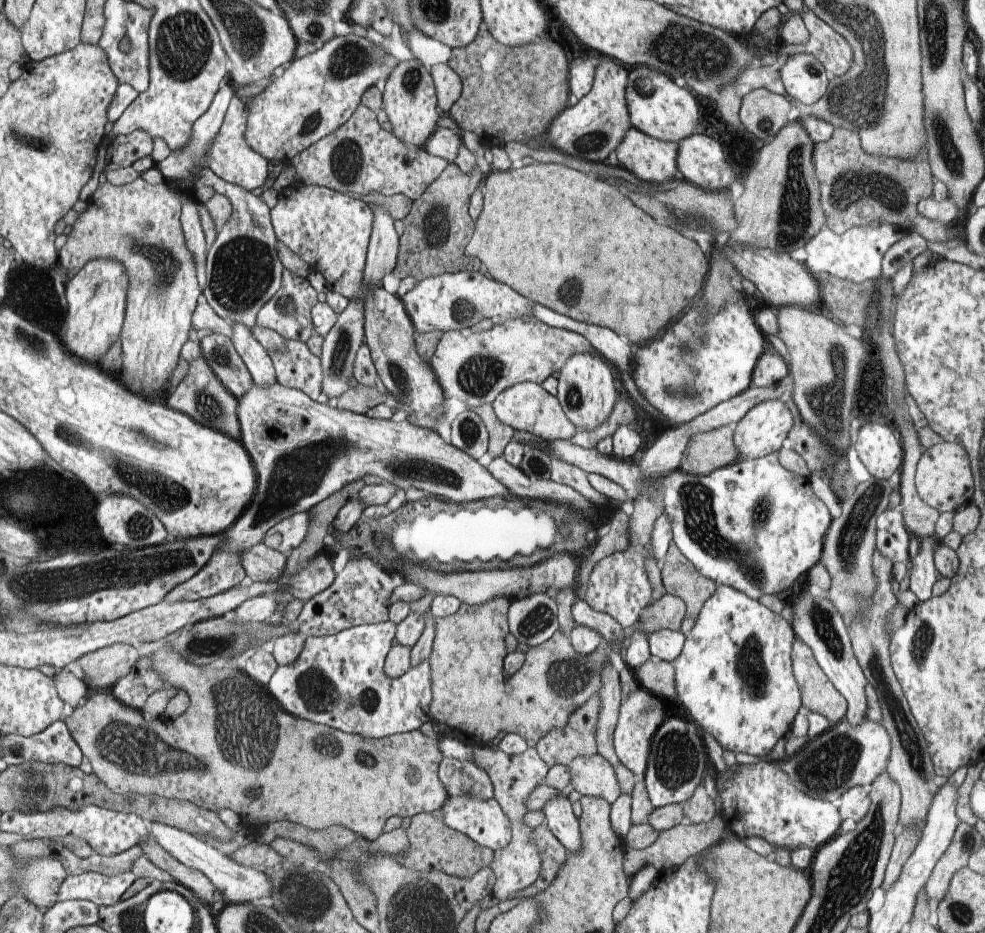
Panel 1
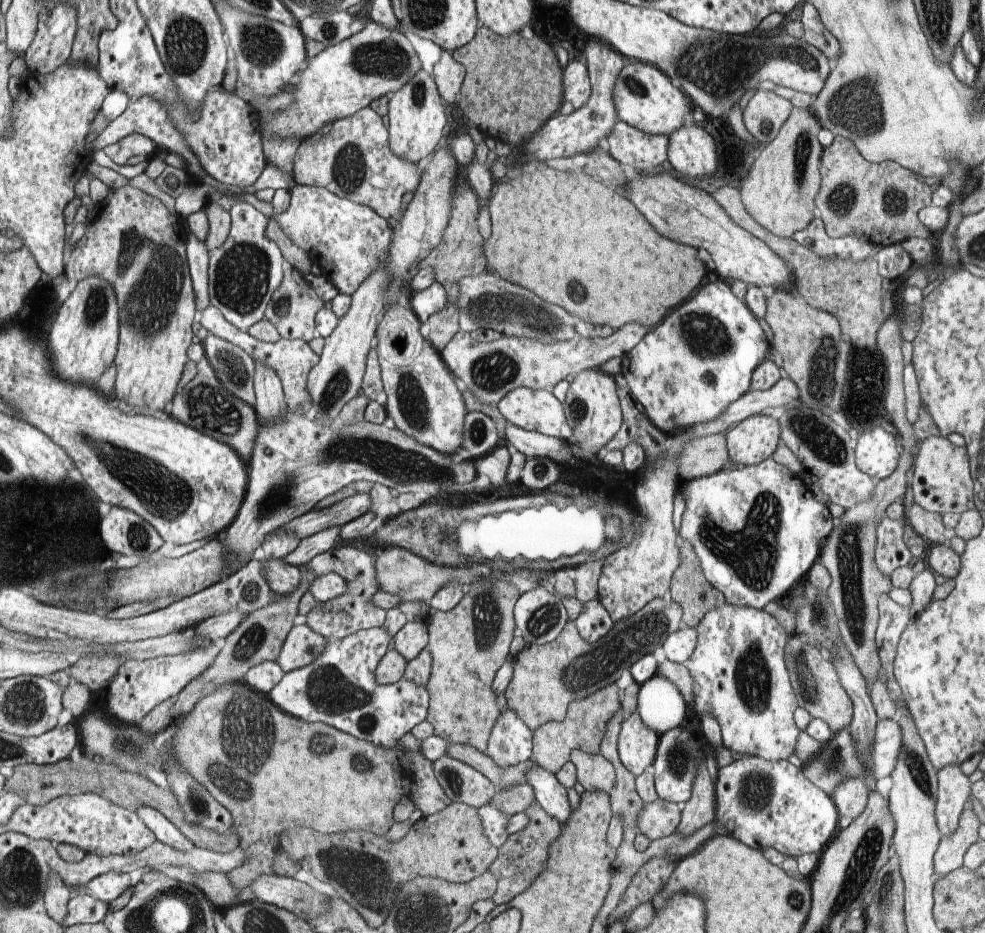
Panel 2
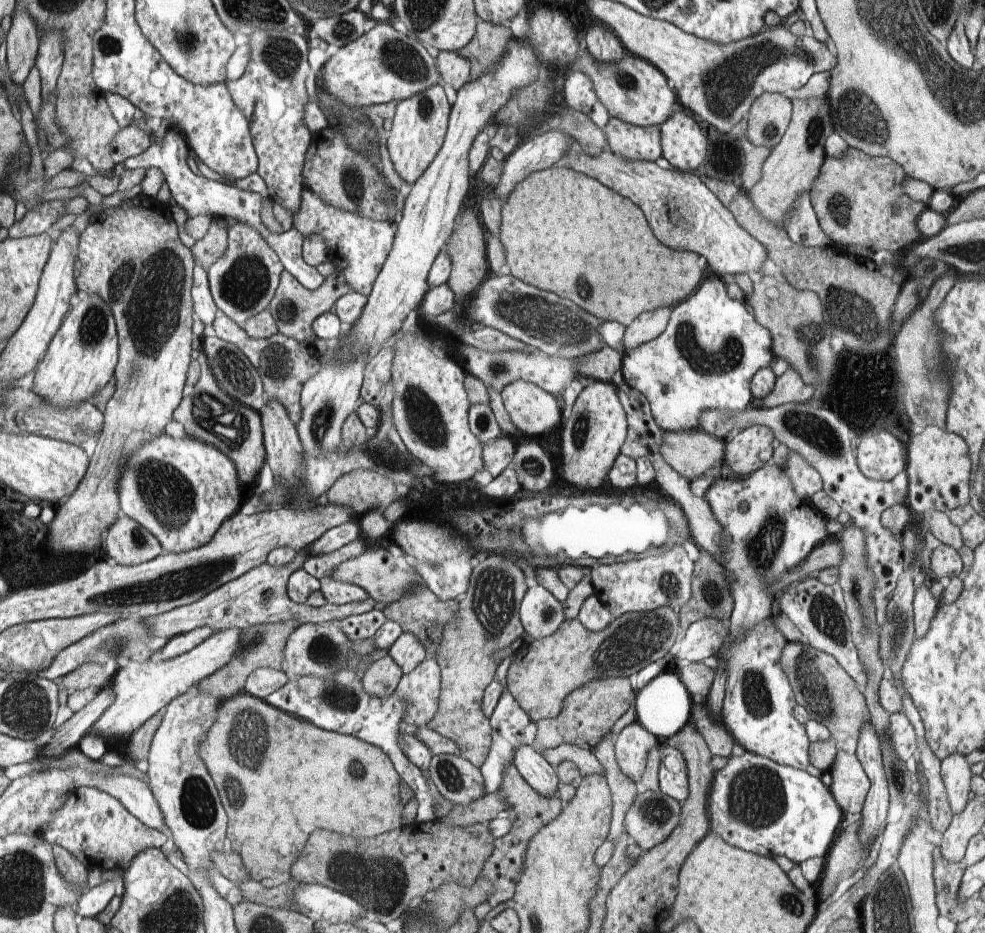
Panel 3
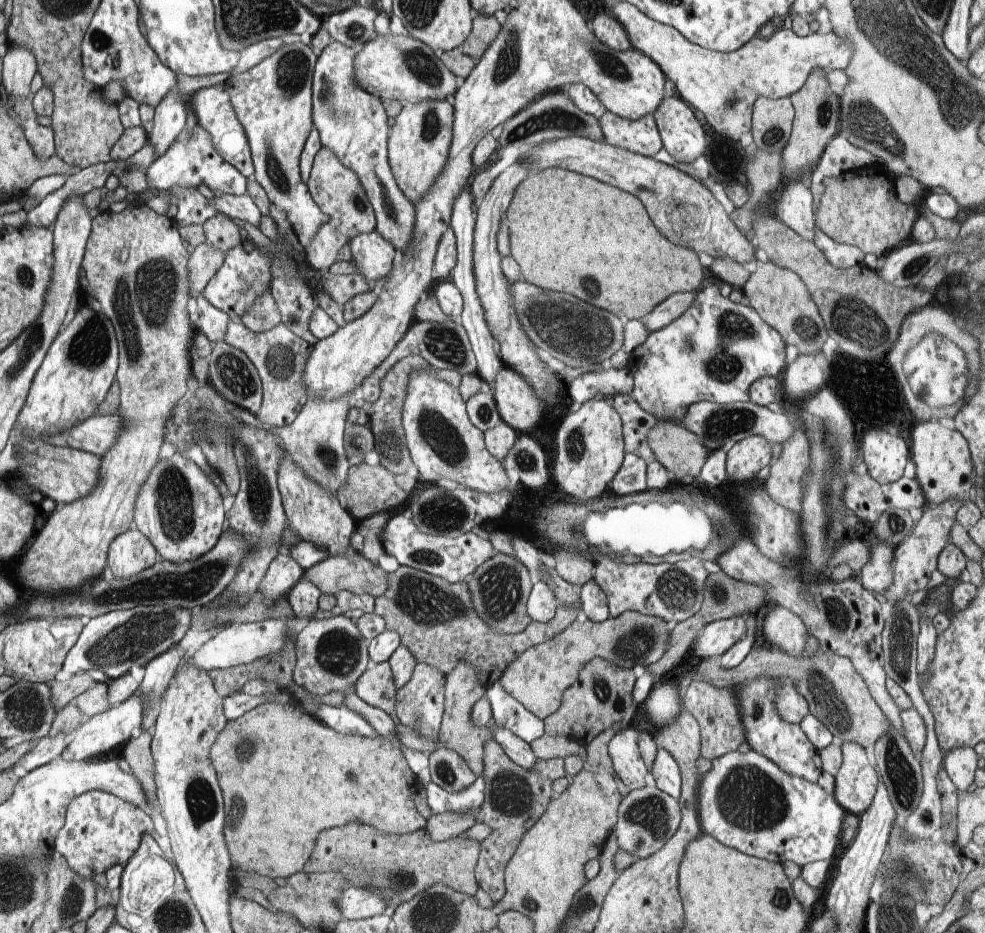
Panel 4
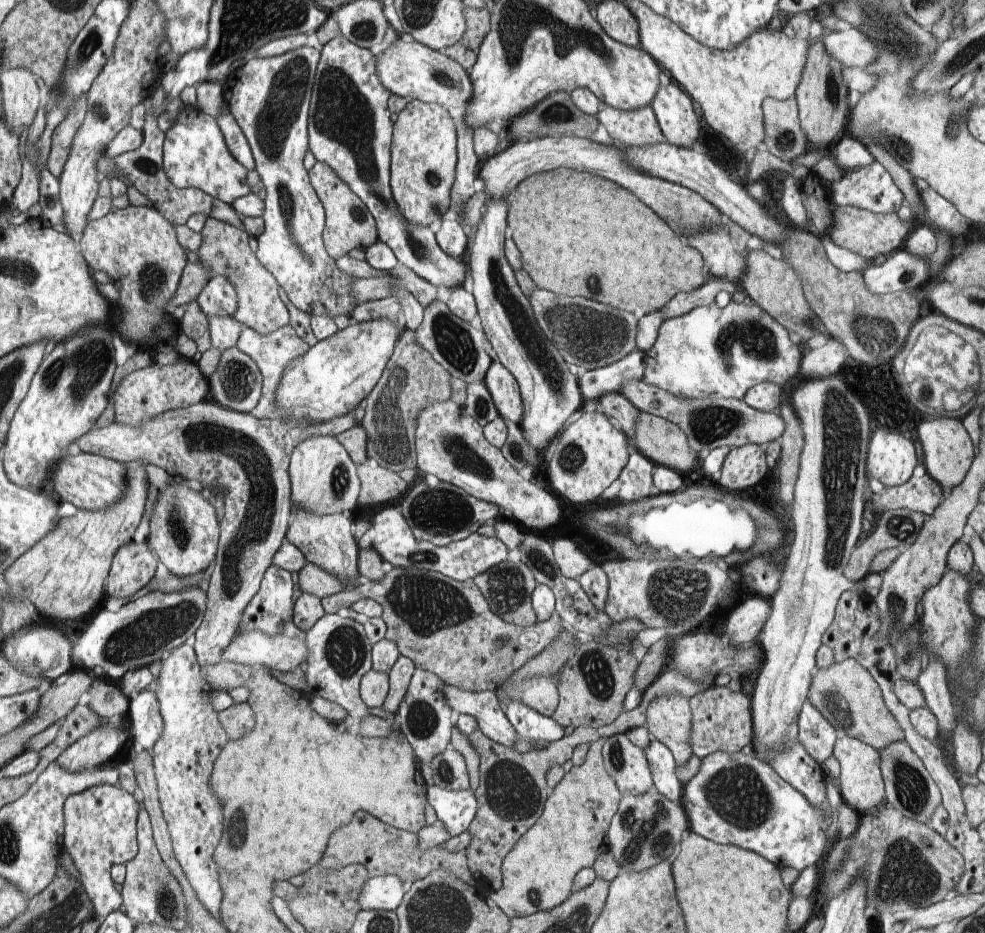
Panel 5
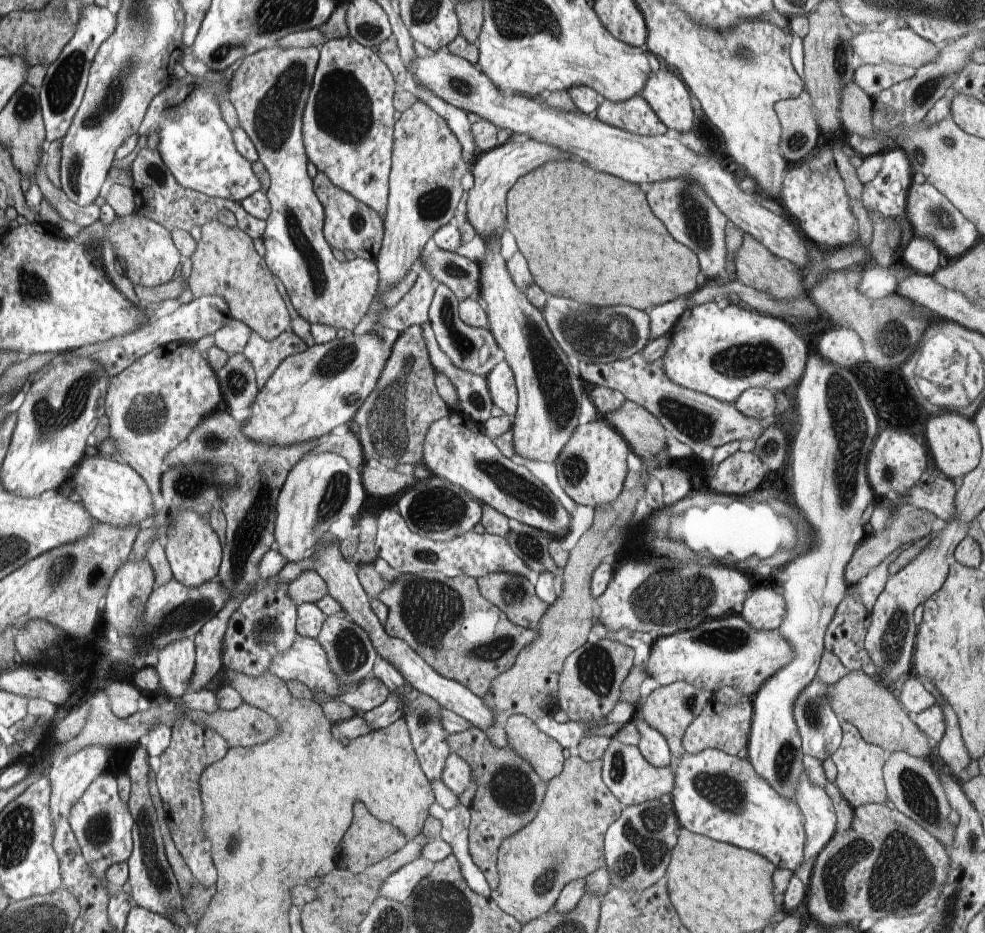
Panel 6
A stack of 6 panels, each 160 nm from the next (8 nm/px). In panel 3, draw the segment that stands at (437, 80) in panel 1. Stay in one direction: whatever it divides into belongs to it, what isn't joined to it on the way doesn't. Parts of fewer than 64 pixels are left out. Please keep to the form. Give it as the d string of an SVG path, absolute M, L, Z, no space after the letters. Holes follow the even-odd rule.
M442 51L435 62L442 85L450 84L458 92L470 81L471 64L458 51Z

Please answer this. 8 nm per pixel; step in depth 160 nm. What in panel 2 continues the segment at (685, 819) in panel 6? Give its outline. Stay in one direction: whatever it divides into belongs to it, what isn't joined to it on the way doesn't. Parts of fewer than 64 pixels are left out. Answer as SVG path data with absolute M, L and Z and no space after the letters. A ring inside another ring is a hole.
M743 755L742 758L738 760L733 760L730 764L726 766L719 767L717 770L717 779L715 780L715 803L716 803L716 822L725 828L725 831L734 837L734 840L742 841L742 844L748 845L750 848L764 850L766 847L778 850L785 857L798 858L803 854L816 854L822 852L825 846L834 838L835 834L839 830L838 819L840 814L834 801L830 796L828 796L819 786L816 786L811 780L808 780L806 776L803 775L801 769L796 767L789 761L769 761L763 759L762 757L757 757L756 755Z

